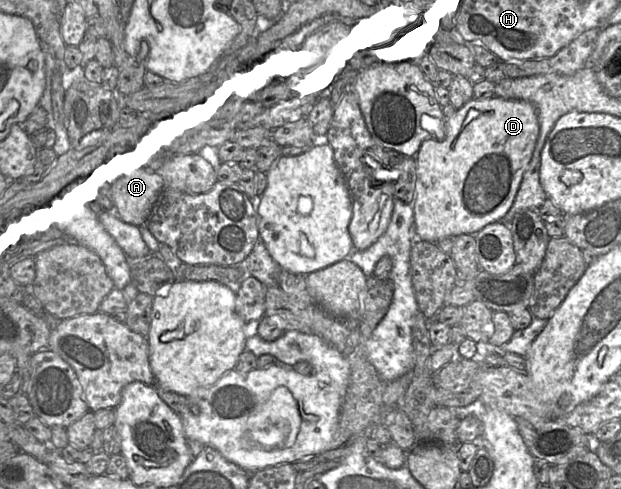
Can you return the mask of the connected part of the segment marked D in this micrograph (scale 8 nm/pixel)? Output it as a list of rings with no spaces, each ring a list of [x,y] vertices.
[[[497,96],[485,100],[472,98],[457,109],[447,119],[446,136],[442,140],[424,140],[416,154],[417,179],[412,204],[416,238],[437,242],[444,237],[475,235],[490,223],[503,222],[531,161],[539,130],[537,110],[532,103],[524,100]]]

